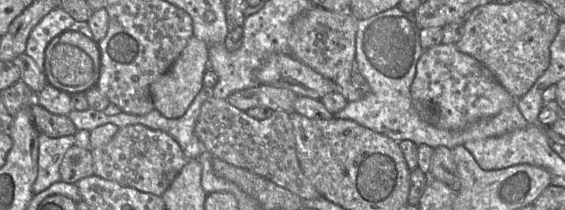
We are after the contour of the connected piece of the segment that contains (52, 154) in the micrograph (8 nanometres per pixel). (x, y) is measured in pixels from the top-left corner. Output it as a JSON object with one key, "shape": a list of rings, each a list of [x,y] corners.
{"shape":[[[39,133],[38,174],[32,187],[33,194],[38,194],[61,180],[60,164],[66,151],[74,144],[75,135],[50,138]]]}

